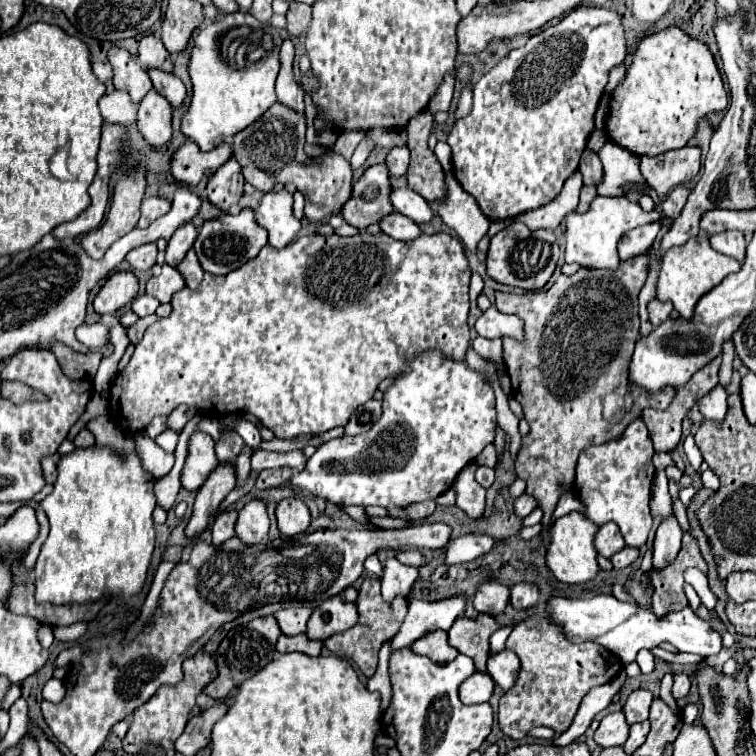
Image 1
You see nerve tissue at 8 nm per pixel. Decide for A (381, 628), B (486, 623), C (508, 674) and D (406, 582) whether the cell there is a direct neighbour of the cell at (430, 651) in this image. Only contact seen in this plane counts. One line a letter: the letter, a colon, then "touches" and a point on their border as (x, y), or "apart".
A: apart
B: touches (450, 644)
C: apart
D: apart

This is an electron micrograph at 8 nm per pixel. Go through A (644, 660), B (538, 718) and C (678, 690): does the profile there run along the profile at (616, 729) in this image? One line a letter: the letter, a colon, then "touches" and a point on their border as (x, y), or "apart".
A: apart
B: apart
C: apart

